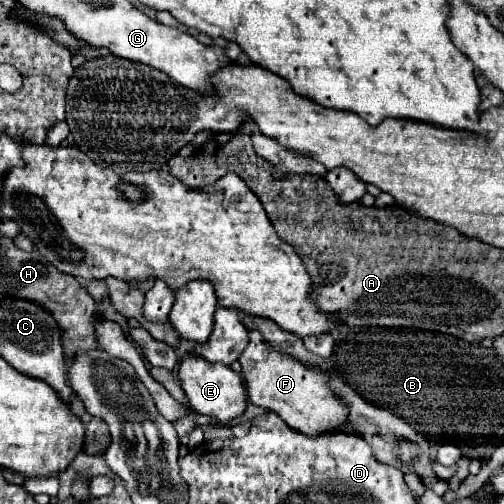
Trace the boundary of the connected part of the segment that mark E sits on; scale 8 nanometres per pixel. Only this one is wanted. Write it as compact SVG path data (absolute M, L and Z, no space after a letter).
M186 354L184 358L180 358L176 372L178 372L180 384L182 384L188 400L190 400L190 406L192 406L192 410L196 414L204 414L204 416L216 418L216 422L220 426L226 426L234 418L244 414L244 410L246 410L244 384L242 384L240 374L236 374L230 366L210 364L210 362L204 362L202 358Z

